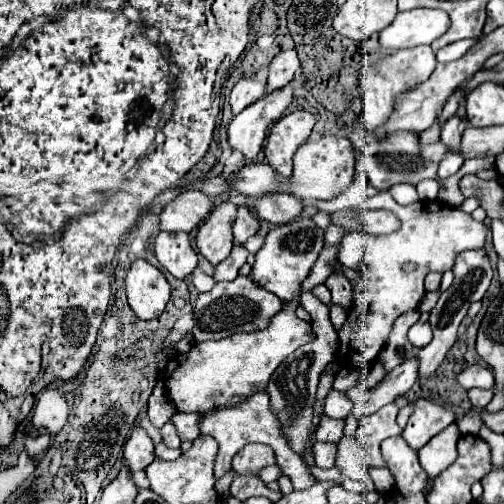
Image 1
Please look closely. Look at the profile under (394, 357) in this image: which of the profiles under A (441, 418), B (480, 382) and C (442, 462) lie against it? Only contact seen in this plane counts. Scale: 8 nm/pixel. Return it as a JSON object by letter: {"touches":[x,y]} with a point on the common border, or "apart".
{"A":"apart","B":"apart","C":"apart"}

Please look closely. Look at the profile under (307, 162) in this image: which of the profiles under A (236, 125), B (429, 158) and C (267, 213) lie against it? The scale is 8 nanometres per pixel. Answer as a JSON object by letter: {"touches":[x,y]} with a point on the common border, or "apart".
{"A":"apart","B":{"touches":[355,157]},"C":{"touches":[296,197]}}

